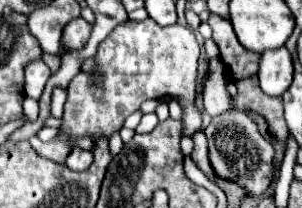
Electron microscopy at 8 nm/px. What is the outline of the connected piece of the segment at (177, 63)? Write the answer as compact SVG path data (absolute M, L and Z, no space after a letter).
M150 17L144 21L124 21L122 25L118 25L98 47L96 53L96 63L100 67L100 75L98 81L92 81L90 75L86 73L78 73L70 83L68 83L68 97L66 97L66 111L64 111L64 123L62 123L62 137L58 137L58 141L50 141L50 143L42 143L36 136L30 138L32 149L56 163L64 163L66 155L72 151L70 143L66 141L66 133L86 133L90 137L96 137L98 133L106 133L106 137L110 137L116 129L120 129L124 125L124 119L138 111L140 105L148 99L162 99L166 95L174 97L180 107L182 107L182 135L184 137L192 137L196 131L200 131L202 127L202 113L196 107L196 63L198 63L198 43L194 33L176 23L170 27L160 27L156 25L156 21L152 21Z

